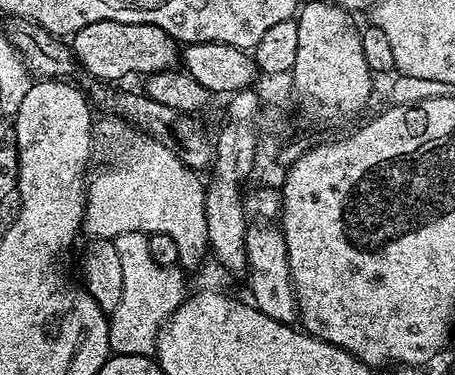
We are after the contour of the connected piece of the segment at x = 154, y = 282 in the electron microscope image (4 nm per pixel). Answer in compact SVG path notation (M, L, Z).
M123 234L114 240L118 261L122 264L122 298L118 308L108 315L108 349L112 354L151 355L164 323L186 297L185 271L179 265L158 265L150 252L148 239L147 234Z

